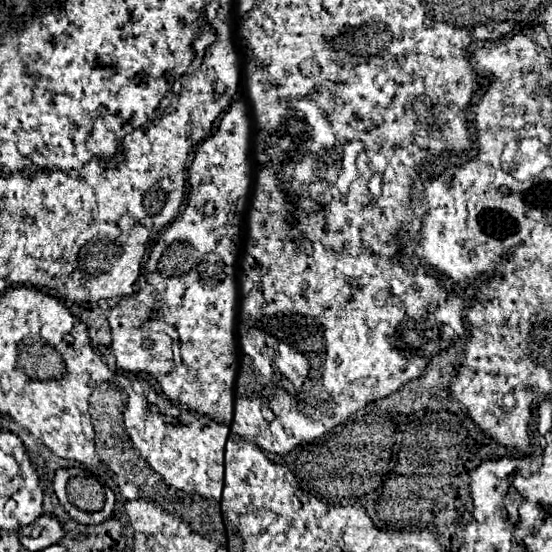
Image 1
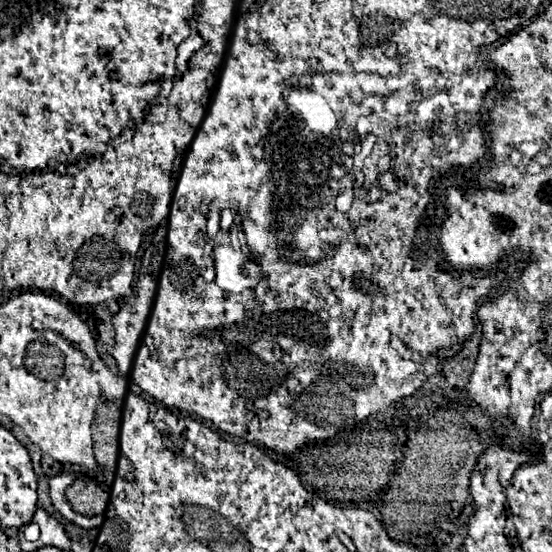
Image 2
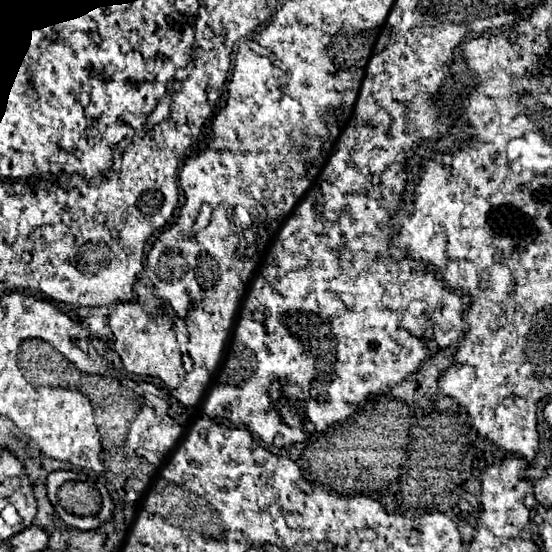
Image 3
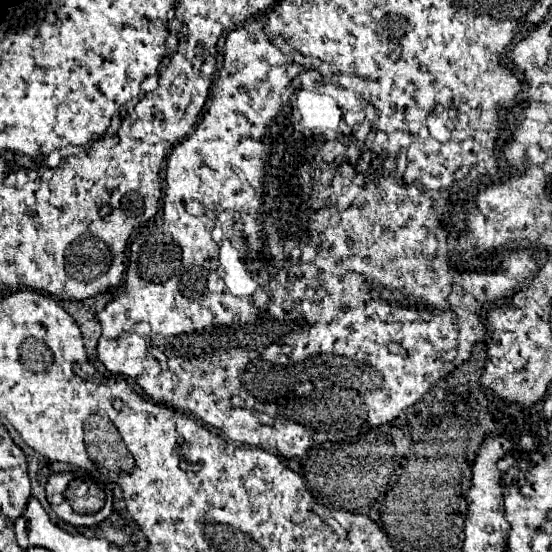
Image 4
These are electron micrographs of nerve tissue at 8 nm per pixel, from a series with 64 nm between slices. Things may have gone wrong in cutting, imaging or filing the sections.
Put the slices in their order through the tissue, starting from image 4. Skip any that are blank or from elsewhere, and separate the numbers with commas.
4, 2, 1, 3

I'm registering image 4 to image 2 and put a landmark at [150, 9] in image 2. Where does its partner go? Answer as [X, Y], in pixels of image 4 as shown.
[141, 6]

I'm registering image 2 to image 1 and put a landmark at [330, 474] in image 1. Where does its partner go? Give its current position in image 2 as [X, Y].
[339, 472]

